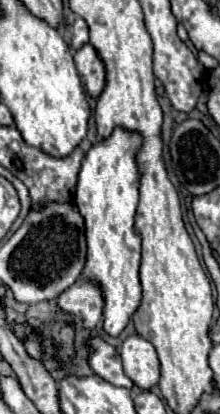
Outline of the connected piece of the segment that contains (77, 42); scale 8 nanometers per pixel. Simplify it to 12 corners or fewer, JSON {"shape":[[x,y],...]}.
{"shape":[[82,18],[72,26],[72,48],[88,42],[88,26]]}

